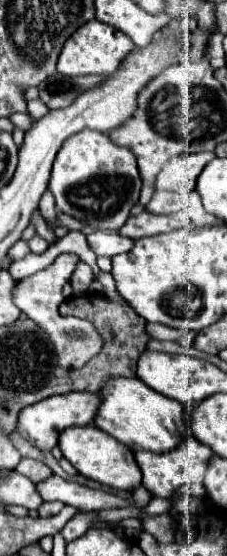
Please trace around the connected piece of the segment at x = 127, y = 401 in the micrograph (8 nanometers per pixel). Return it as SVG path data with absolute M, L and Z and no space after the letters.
M112 378L108 386L102 388L102 404L94 418L94 424L128 446L132 452L148 450L154 454L164 454L176 444L180 444L188 434L186 408L182 402L162 396L146 386L140 378Z

